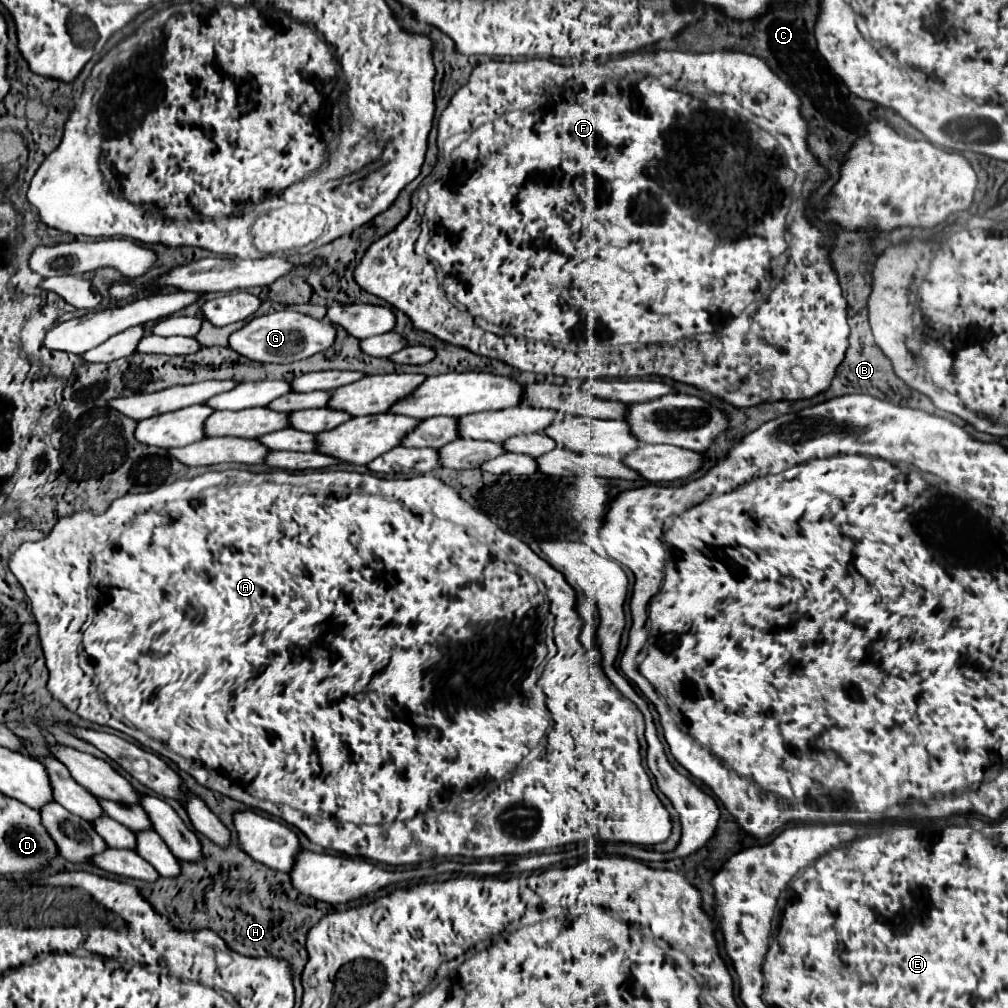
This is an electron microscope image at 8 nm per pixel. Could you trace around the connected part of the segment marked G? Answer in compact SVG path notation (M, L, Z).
M283 310L283 312L265 314L265 316L255 316L241 330L231 334L229 346L235 352L239 352L239 354L243 354L255 362L287 364L287 362L303 360L303 358L309 358L317 352L327 350L335 342L335 336L337 336L337 330L327 320L315 320L307 314Z

